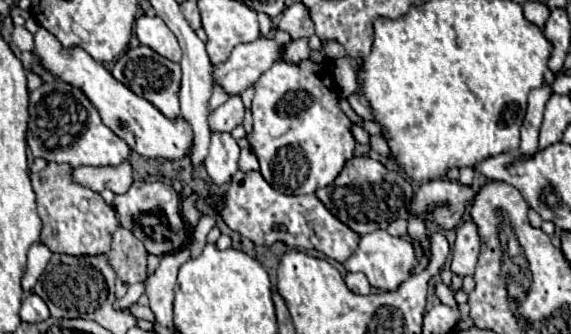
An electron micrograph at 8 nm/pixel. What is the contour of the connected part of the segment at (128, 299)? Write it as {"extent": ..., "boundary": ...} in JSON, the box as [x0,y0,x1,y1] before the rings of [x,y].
{"extent":[115,281,145,311],"boundary":[[[145,281],[131,285],[131,289],[121,297],[121,301],[117,301],[115,309],[119,309],[119,311],[129,311],[129,309],[139,301],[139,297],[143,295],[143,291],[145,291]]]}

